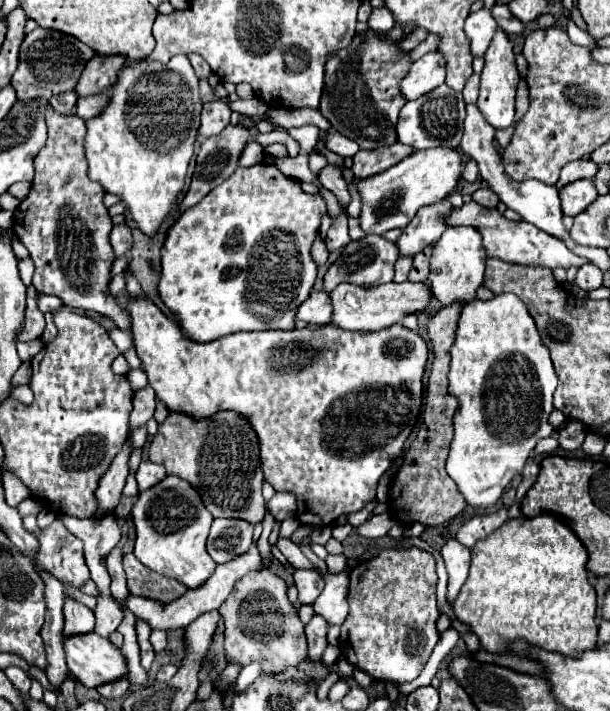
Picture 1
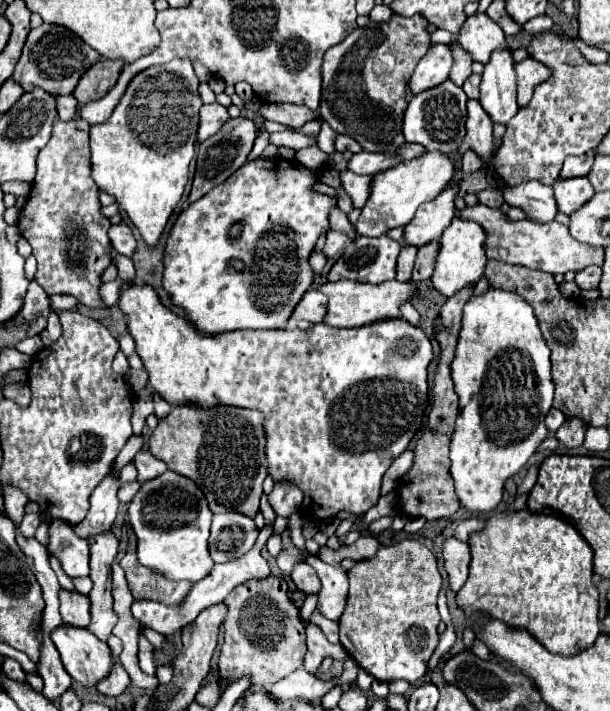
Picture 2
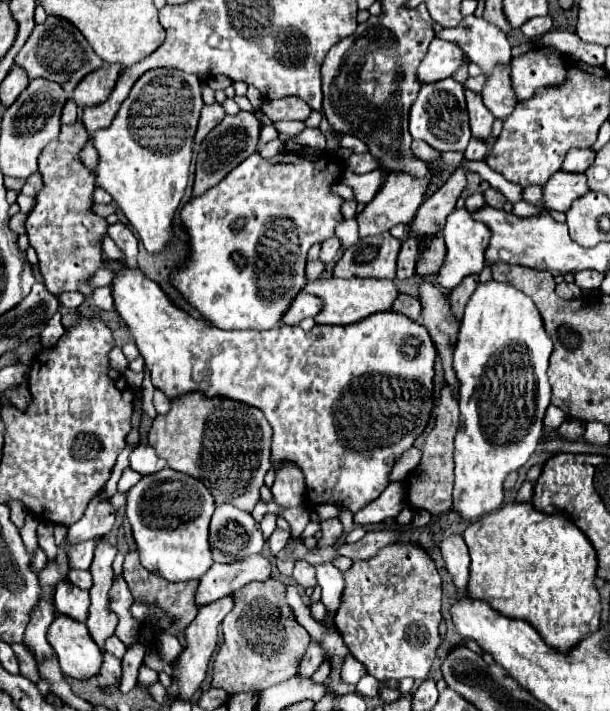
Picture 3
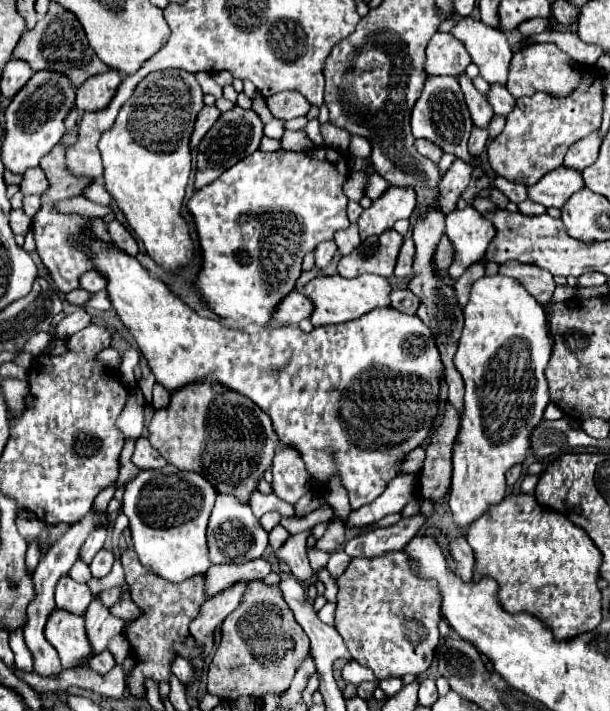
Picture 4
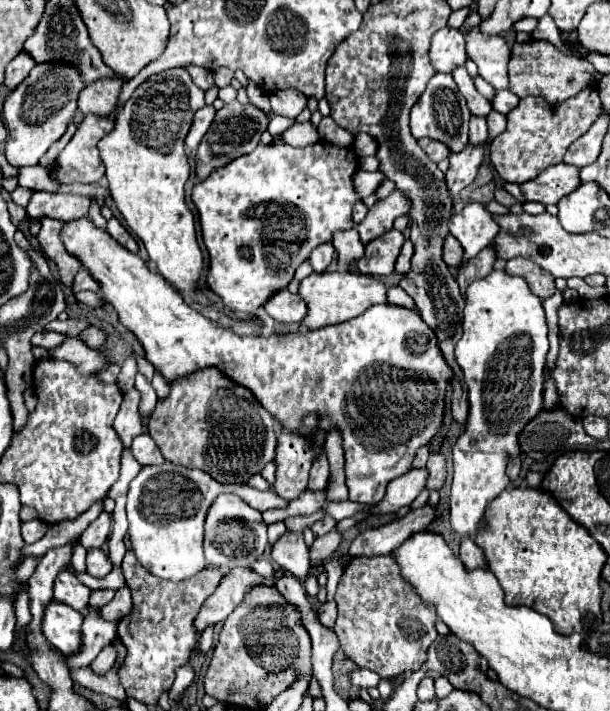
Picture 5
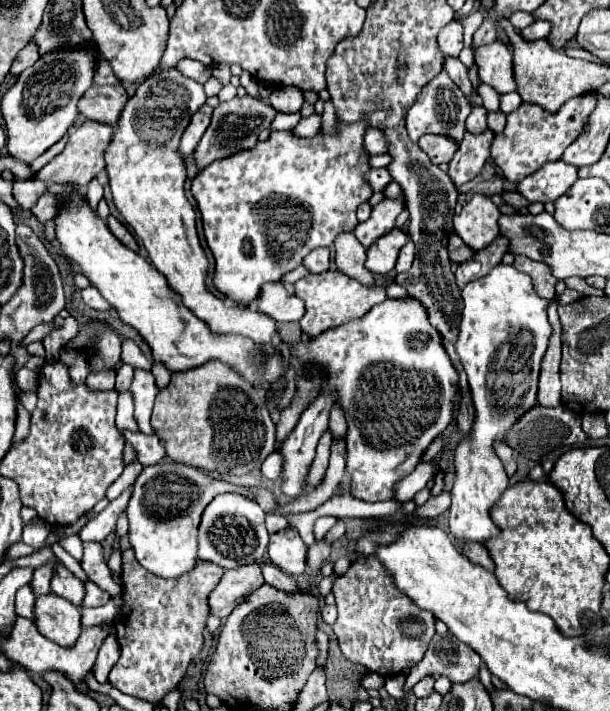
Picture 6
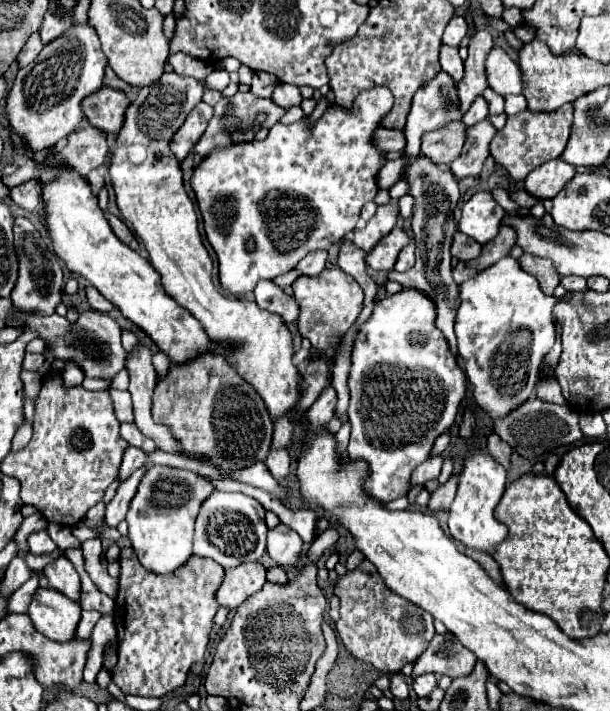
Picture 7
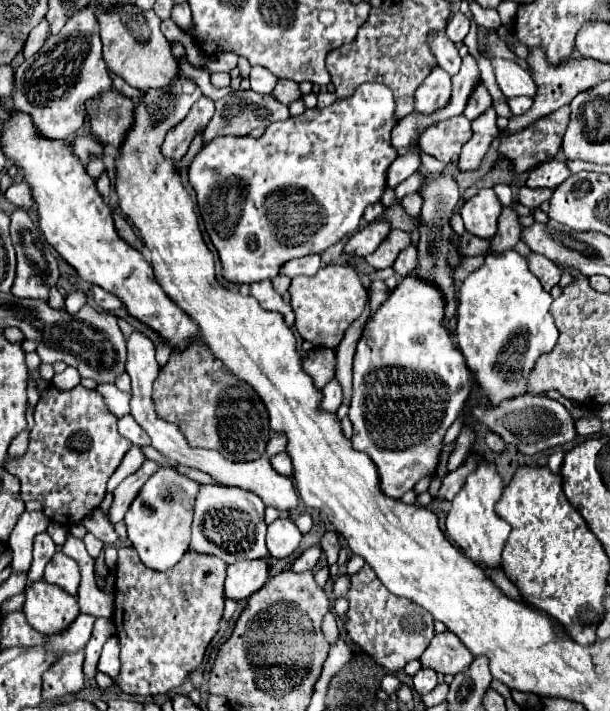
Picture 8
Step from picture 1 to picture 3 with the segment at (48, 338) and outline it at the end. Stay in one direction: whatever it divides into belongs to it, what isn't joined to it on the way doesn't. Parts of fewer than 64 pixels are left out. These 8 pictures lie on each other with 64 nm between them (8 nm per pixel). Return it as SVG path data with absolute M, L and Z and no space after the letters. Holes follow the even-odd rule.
M57 312L48 320L48 324L44 327L44 330L40 333L40 341L44 348L52 348L62 334L64 334L65 329L61 323L62 314Z

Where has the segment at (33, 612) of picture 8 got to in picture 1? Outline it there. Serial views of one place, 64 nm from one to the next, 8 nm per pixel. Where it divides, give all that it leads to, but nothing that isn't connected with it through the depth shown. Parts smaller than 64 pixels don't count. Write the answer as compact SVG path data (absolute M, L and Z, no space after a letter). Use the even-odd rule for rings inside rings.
M94 632L62 636L66 664L70 674L86 688L98 688L104 682L126 676L126 662L120 650Z

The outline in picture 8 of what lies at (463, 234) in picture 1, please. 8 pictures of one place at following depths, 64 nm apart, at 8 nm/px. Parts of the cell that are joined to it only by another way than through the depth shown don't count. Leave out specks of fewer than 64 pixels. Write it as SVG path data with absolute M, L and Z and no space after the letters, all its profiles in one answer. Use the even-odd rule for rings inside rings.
M492 188L480 190L462 206L462 220L470 234L480 238L492 238L496 234L498 216L502 212L502 204Z

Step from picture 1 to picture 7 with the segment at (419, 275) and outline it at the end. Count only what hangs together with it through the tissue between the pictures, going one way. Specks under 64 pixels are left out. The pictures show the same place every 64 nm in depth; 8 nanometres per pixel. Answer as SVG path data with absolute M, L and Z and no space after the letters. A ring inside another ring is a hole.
M462 232L454 234L454 242L452 242L452 256L456 256L458 260L474 260L478 258L482 252L482 244L478 244L476 240L468 238Z

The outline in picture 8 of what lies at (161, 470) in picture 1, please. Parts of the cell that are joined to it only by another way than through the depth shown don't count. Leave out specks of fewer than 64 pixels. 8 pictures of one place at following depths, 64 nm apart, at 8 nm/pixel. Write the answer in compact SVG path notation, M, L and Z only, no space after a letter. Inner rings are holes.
M128 414L128 416L122 416L118 420L118 430L124 438L128 438L132 444L136 446L146 446L150 444L150 438L146 438L146 432L138 426L138 422L134 422L134 418Z

